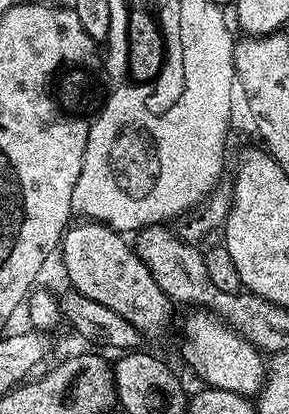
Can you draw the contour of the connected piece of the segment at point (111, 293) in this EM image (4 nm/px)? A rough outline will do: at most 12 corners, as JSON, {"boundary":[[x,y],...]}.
{"boundary":[[105,223],[62,240],[71,290],[145,336],[174,304],[133,244]]}

